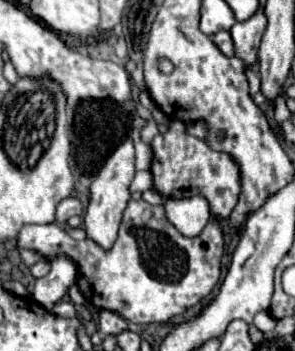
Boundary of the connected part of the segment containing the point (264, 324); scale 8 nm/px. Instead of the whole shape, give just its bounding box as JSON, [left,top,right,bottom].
[253,312,277,332]

